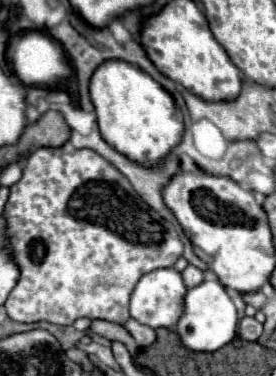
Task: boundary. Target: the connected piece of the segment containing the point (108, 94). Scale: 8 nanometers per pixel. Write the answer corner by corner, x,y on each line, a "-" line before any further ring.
121,60
103,62
91,78
89,92
95,104
101,136
117,152
133,158
133,162
141,162
141,166
157,166
157,162
181,142
185,124
179,106
171,94
141,68

